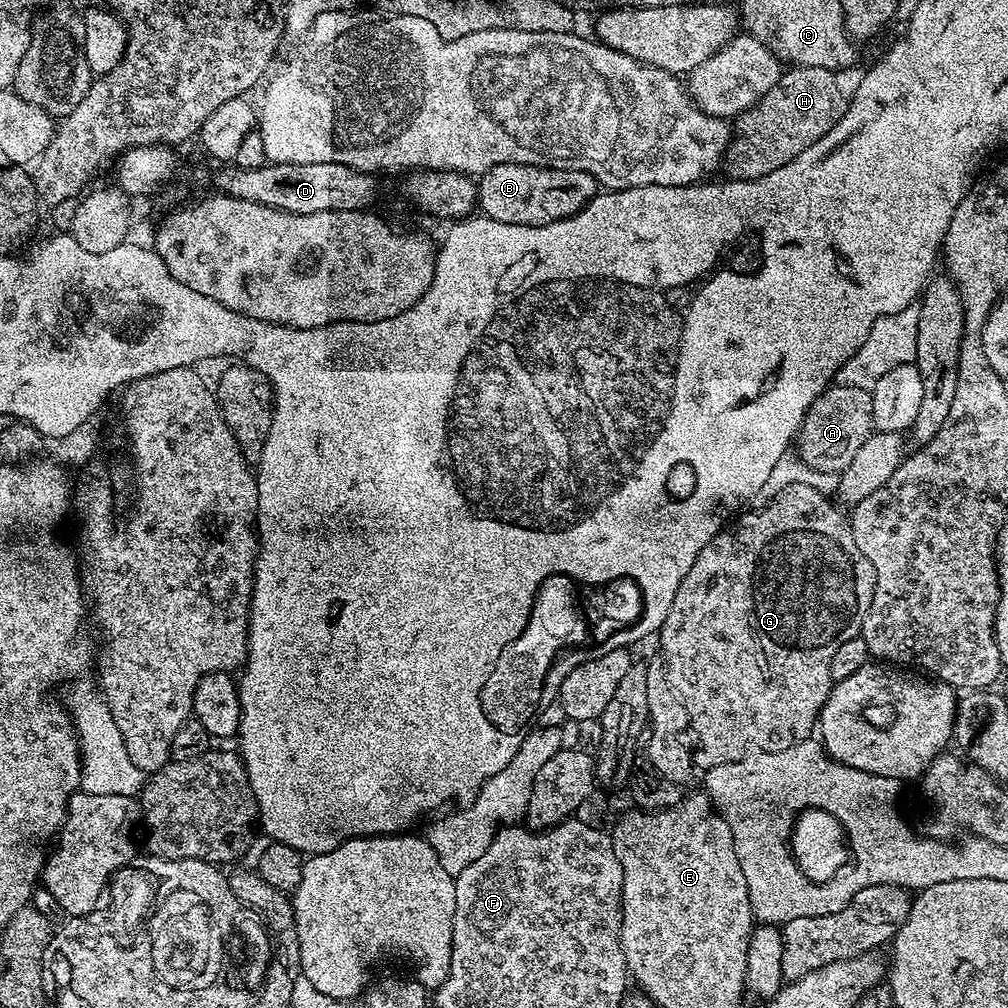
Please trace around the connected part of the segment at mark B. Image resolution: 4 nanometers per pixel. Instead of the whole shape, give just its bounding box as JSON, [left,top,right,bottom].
[476,164,597,226]

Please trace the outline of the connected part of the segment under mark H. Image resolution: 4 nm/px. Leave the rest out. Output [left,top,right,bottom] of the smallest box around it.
[722,66,849,180]

